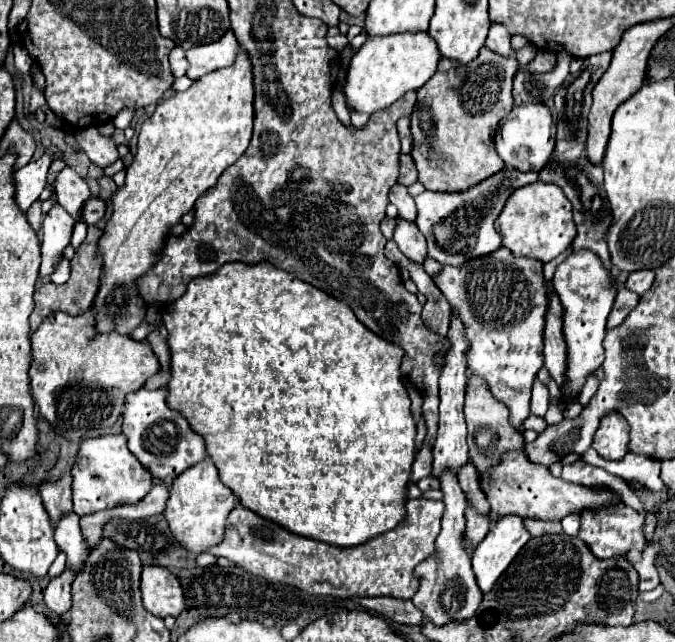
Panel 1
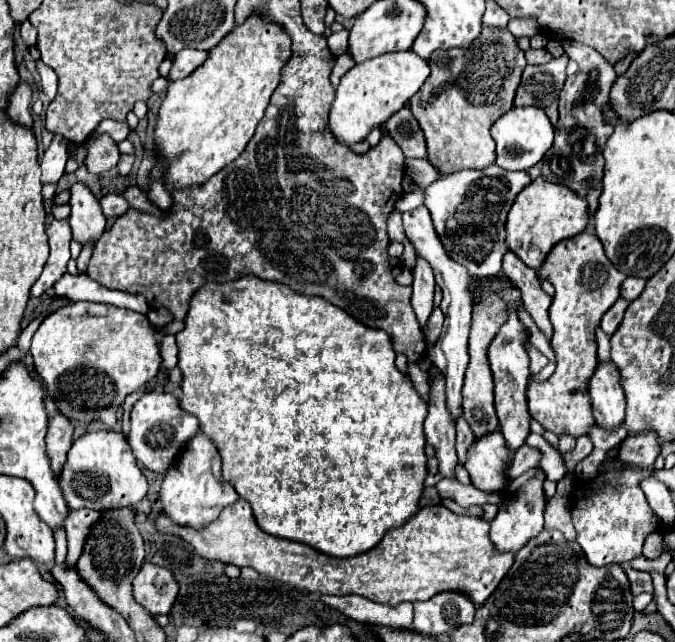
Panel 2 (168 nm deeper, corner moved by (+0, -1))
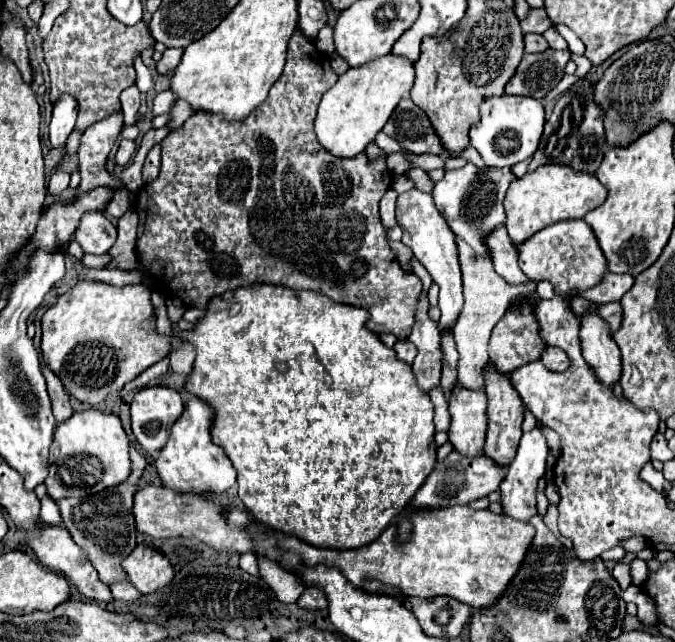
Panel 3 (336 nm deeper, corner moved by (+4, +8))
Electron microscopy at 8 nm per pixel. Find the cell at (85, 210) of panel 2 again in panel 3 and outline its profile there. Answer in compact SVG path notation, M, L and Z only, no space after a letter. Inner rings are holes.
M87 212L75 232L75 240L87 254L107 254L115 238L117 228L101 212Z

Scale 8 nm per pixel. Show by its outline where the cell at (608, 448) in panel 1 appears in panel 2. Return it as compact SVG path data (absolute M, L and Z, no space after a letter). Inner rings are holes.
M607 361L599 363L589 381L589 395L593 403L595 423L605 431L615 431L625 419L625 395L619 385L617 367Z

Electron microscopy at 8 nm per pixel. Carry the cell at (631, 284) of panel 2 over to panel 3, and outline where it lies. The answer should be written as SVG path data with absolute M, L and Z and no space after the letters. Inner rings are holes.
M607 272L603 276L603 280L599 282L599 286L595 288L589 288L585 292L577 292L574 294L587 298L595 304L607 304L607 302L619 302L623 298L623 294L633 286L635 278L631 274L611 274Z

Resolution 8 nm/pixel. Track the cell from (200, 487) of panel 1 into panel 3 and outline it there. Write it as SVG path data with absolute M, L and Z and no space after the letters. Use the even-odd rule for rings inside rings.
M197 396L187 400L183 416L179 416L179 420L175 420L175 424L171 426L169 442L157 454L155 466L159 478L163 480L163 486L177 492L205 492L205 490L225 492L233 488L235 468L231 460L225 456L223 448L213 444L211 426L213 426L213 408Z

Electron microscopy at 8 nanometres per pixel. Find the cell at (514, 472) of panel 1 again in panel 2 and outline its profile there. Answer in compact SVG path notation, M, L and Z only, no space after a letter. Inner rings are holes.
M493 431L471 445L467 453L465 469L471 475L471 483L485 493L503 493L503 503L511 501L515 493L509 491L507 465L511 465L513 451L507 449L501 431Z

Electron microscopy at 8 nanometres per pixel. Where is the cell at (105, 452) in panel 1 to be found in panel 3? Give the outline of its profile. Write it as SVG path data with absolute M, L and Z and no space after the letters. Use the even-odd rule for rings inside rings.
M89 408L83 412L75 412L55 428L53 444L49 450L49 476L43 482L47 486L47 494L53 500L101 492L105 488L121 484L129 474L129 440L117 414Z

